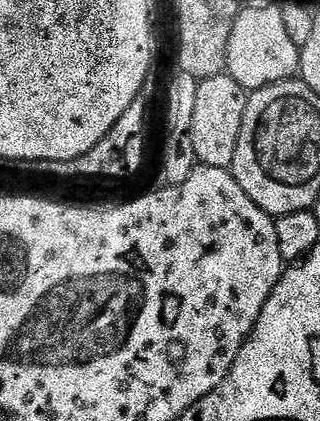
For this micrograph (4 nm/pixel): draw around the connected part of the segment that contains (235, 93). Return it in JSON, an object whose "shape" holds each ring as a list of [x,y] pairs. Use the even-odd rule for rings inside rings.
{"shape":[[[228,72],[200,79],[197,87],[199,93],[195,96],[195,117],[191,123],[195,156],[202,166],[229,170],[235,160],[235,144],[239,144],[239,131],[243,129],[243,112],[247,112],[249,94]]]}

